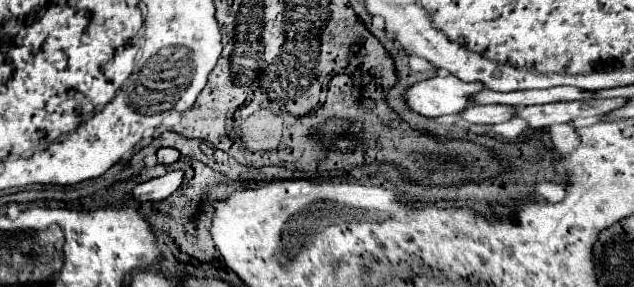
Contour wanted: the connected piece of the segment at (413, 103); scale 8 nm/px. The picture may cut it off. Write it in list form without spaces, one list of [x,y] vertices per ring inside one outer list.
[[[437,75],[433,79],[413,85],[405,99],[409,107],[425,117],[441,117],[449,113],[461,113],[473,105],[473,95],[483,91],[485,85],[465,83],[453,75]]]

